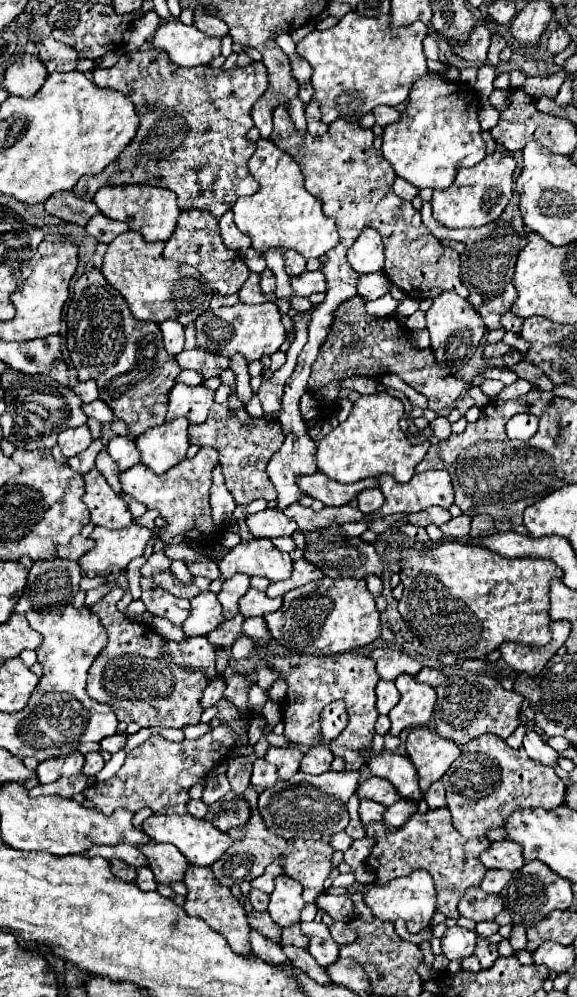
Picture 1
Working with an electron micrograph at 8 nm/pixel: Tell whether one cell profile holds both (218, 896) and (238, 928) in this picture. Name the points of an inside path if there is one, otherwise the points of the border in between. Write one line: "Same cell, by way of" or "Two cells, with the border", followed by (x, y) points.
Same cell, by way of (235, 925)

